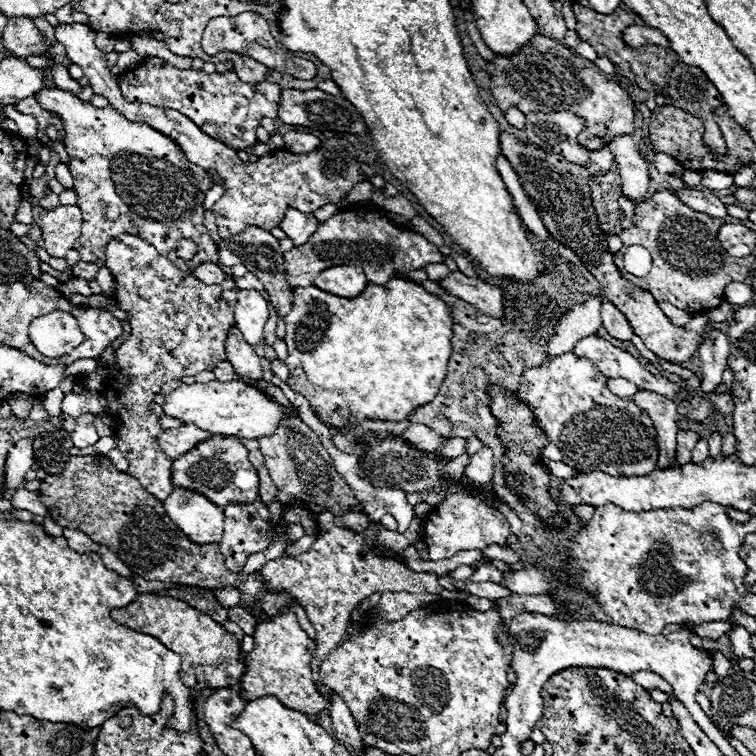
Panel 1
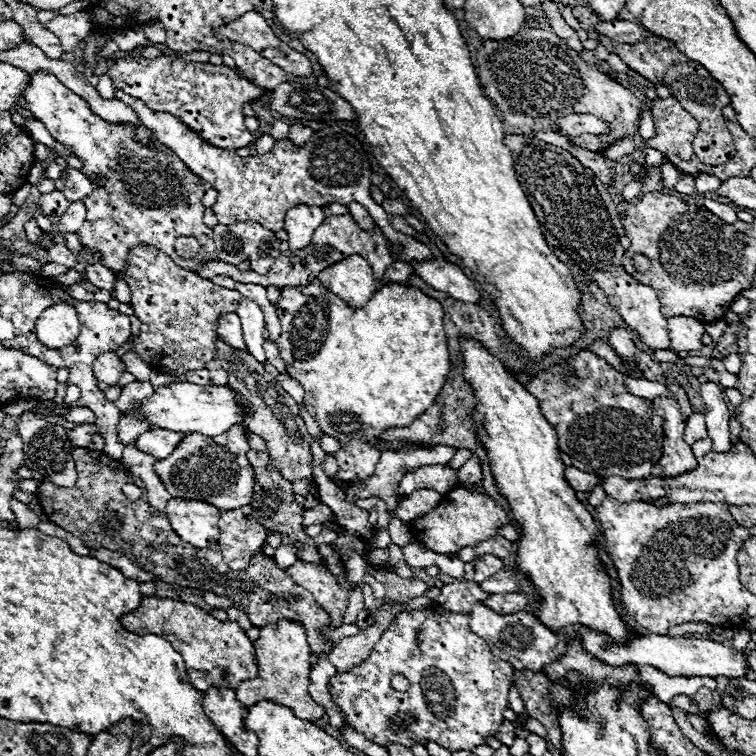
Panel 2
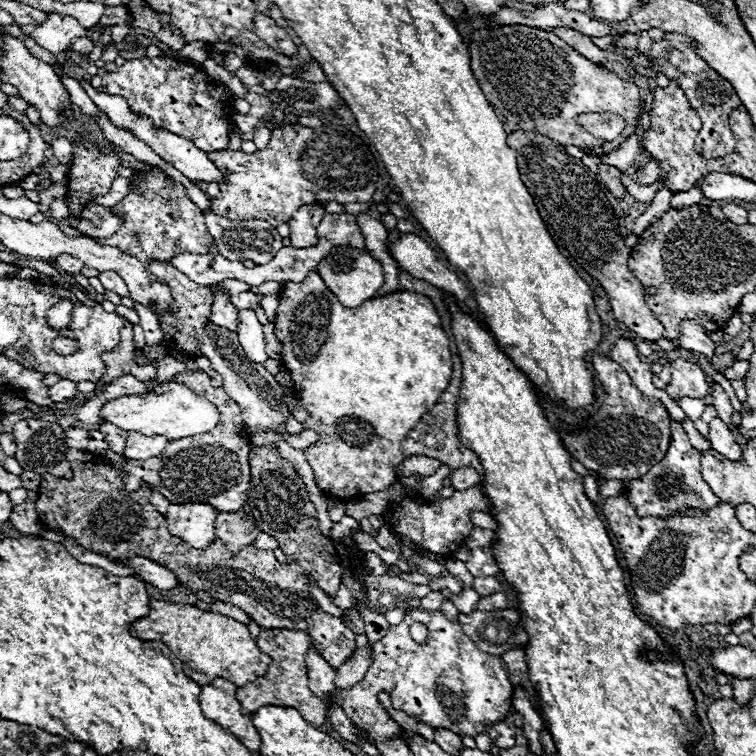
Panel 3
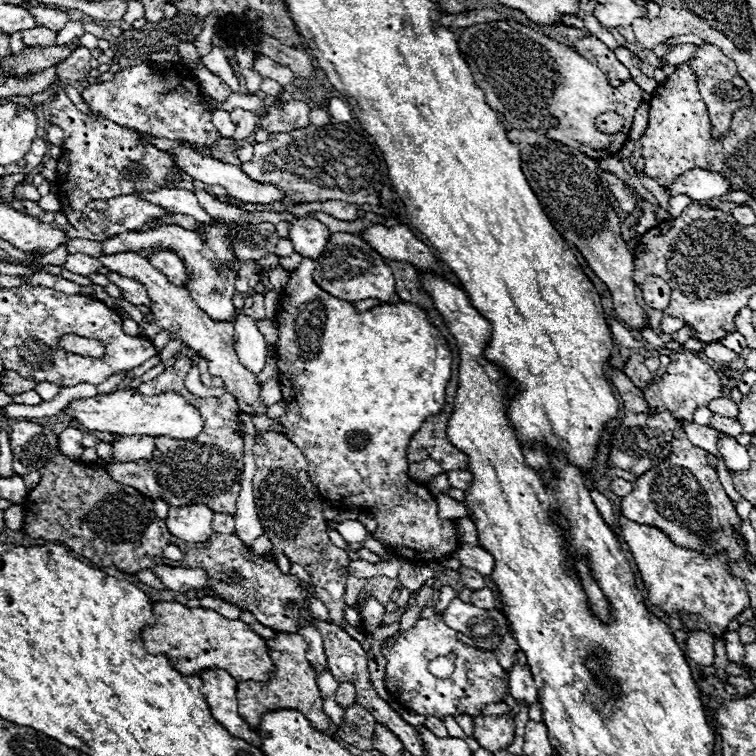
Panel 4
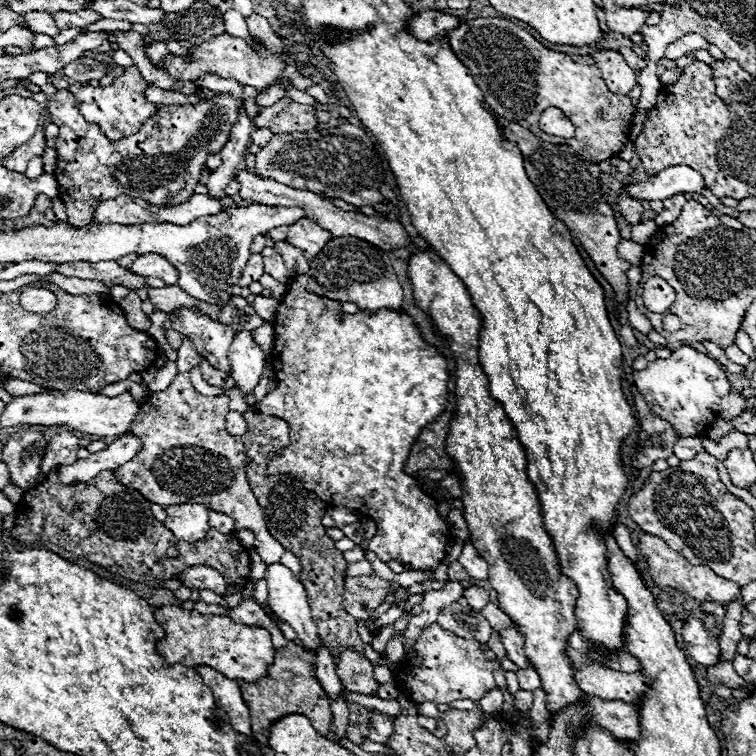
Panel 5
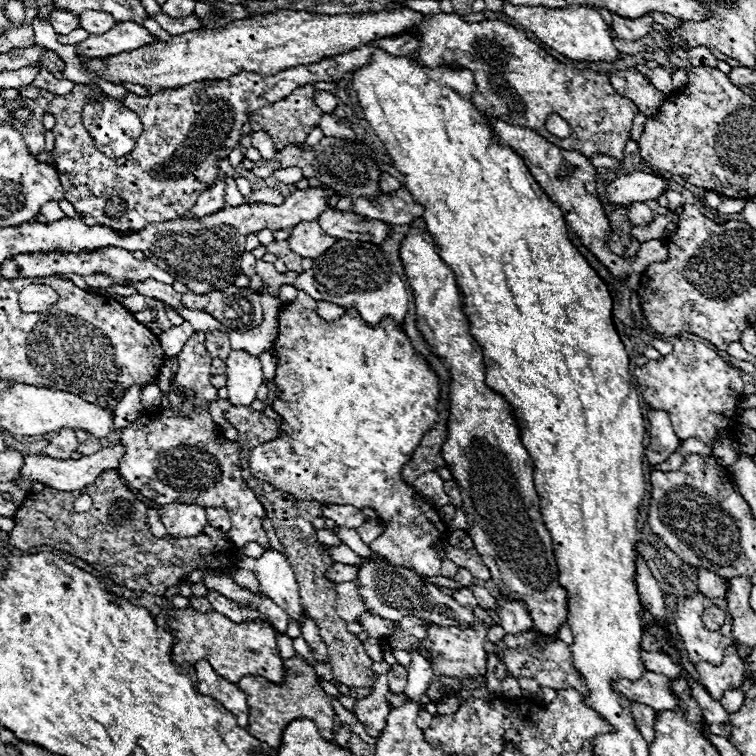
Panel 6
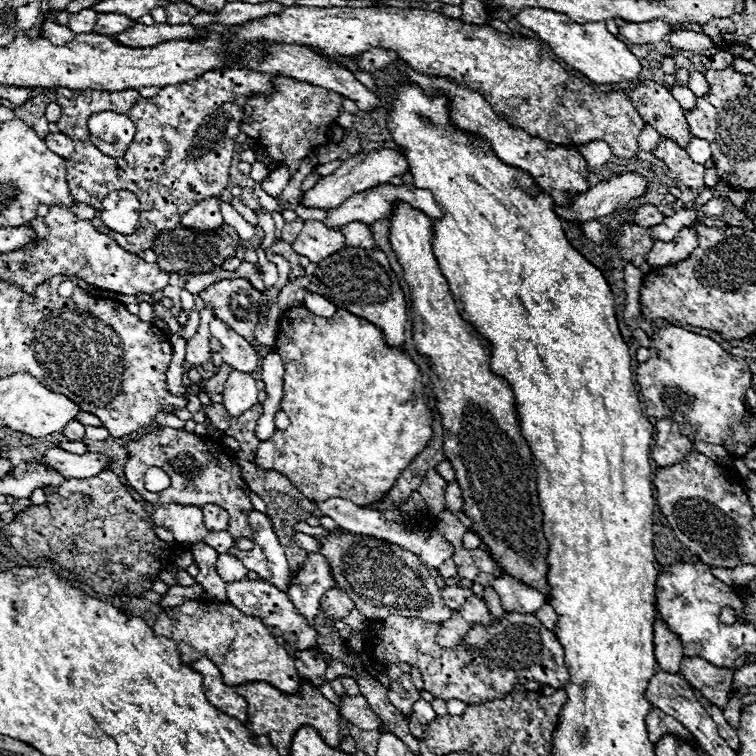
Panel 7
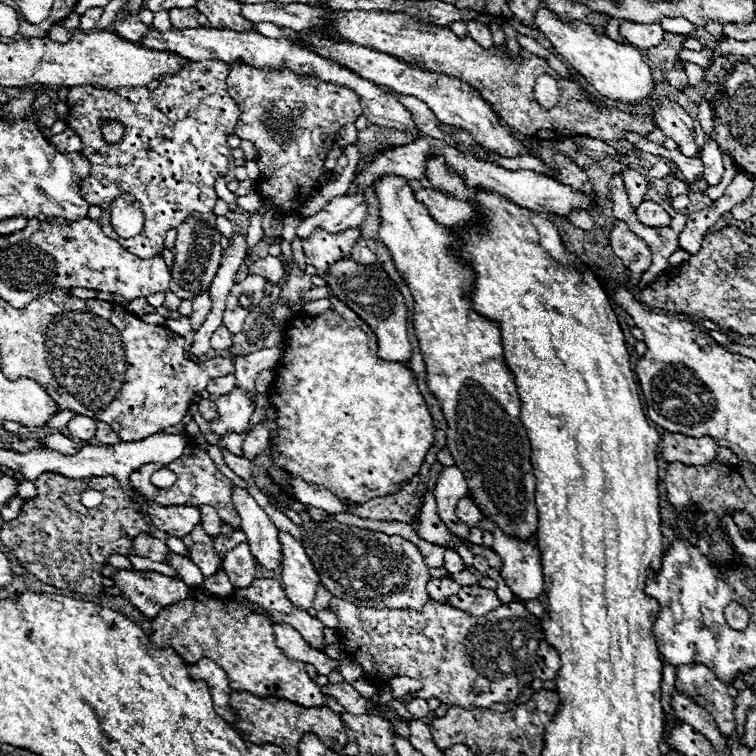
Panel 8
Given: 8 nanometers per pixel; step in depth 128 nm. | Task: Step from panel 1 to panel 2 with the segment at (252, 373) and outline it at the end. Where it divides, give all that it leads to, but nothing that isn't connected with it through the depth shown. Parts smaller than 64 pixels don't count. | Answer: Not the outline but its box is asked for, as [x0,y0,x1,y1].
[216,312,246,348]

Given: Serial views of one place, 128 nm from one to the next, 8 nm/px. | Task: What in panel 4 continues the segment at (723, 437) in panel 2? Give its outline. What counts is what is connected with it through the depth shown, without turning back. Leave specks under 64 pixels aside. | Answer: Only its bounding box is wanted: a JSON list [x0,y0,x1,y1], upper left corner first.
[718,438,750,472]

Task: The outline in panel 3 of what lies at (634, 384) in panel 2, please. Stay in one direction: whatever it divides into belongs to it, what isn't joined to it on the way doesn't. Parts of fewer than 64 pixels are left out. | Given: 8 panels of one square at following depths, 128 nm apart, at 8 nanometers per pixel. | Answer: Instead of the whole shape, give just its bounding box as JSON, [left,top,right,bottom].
[678,398,706,422]

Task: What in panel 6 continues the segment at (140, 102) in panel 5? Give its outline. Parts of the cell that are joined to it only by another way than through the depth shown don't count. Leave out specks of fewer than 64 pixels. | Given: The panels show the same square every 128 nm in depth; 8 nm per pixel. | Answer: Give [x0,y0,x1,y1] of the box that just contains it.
[32,72,142,158]

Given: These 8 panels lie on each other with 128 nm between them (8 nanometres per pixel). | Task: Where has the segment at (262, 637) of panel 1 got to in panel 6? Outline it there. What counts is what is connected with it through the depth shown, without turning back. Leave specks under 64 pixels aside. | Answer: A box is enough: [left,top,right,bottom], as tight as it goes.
[238,658,336,748]

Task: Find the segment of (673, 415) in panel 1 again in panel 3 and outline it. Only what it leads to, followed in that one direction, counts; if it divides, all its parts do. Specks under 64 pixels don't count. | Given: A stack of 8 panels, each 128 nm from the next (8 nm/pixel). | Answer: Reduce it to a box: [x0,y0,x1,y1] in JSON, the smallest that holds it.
[626,420,720,516]

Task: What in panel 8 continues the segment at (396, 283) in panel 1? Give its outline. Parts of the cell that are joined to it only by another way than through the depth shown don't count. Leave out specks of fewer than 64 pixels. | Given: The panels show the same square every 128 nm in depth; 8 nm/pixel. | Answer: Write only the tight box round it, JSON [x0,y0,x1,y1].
[268,296,434,504]

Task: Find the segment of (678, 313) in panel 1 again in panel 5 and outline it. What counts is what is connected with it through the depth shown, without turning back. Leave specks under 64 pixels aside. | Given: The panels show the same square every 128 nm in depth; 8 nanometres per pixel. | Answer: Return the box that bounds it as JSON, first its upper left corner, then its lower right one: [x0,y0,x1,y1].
[724,344,750,366]

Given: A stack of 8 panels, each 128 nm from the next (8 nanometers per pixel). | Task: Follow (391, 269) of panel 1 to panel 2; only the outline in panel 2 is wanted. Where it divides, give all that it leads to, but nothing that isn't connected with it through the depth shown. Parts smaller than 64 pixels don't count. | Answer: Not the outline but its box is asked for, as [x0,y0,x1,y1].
[196,214,394,288]

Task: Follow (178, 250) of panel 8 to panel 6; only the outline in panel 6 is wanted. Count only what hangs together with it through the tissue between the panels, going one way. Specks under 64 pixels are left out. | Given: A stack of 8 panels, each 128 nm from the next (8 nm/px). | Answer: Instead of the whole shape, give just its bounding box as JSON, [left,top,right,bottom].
[190,180,224,218]

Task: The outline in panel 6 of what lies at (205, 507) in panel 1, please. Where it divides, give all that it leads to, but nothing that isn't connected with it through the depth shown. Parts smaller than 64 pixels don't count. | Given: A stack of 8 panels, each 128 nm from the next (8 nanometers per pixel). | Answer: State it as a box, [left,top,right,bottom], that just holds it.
[158,504,208,538]

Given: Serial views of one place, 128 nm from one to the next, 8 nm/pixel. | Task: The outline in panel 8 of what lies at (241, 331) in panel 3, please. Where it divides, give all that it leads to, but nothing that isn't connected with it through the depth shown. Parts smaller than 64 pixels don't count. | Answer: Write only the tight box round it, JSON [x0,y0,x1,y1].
[210,386,254,436]

